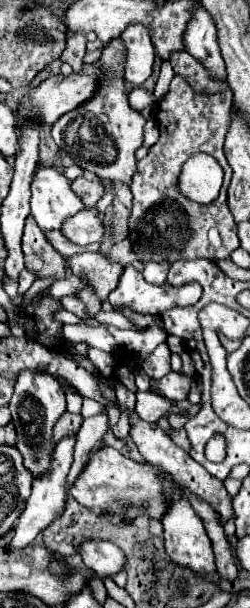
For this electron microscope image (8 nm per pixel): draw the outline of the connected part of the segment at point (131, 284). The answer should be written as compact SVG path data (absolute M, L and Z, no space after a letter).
M126 266L116 290L110 292L112 306L128 306L140 314L162 314L170 308L192 306L202 296L202 286L198 282L188 282L184 286L172 284L148 284L134 266Z

